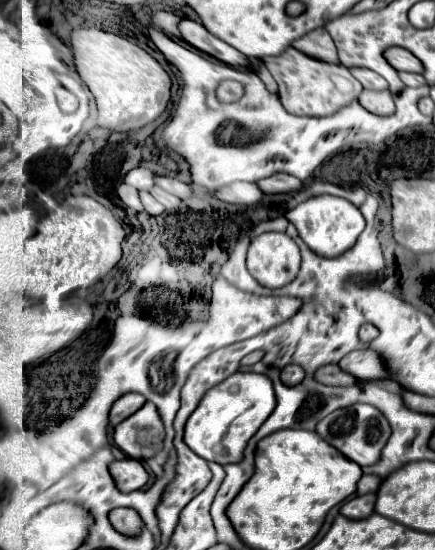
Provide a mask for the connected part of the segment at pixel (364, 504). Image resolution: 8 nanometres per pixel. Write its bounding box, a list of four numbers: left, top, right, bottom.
[342,494,376,518]

